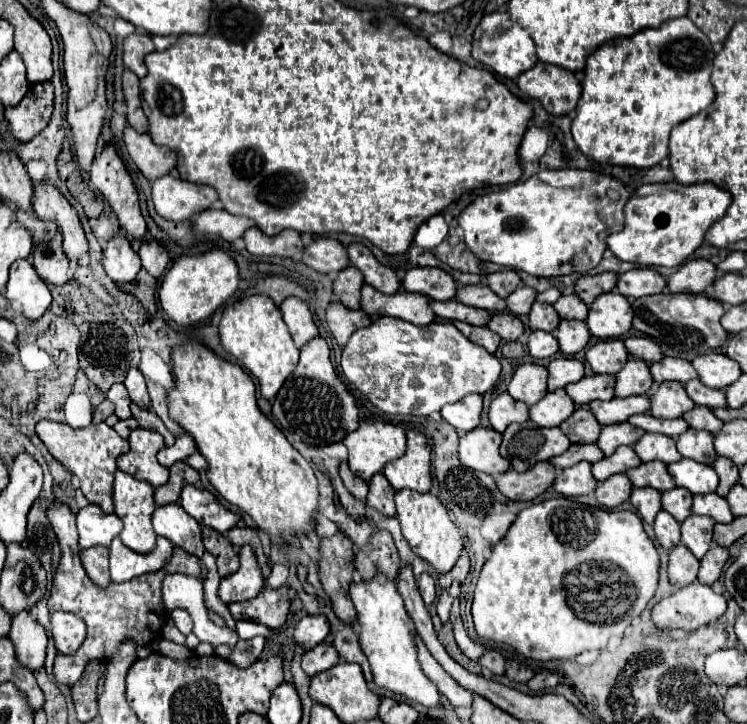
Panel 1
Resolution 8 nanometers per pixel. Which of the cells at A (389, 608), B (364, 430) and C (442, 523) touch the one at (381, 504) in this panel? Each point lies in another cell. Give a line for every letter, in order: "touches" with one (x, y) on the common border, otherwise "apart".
A: apart
B: touches (373, 475)
C: touches (394, 503)

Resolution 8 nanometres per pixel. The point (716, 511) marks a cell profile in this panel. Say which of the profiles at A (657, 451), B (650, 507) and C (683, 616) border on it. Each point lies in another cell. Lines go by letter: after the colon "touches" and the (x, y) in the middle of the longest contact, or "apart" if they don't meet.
A: apart
B: apart
C: apart

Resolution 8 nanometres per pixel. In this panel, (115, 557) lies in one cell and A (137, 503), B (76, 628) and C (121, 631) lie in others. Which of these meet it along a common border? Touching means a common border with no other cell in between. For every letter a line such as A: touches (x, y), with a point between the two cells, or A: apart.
A: touches (137, 551)
B: apart
C: touches (148, 572)

